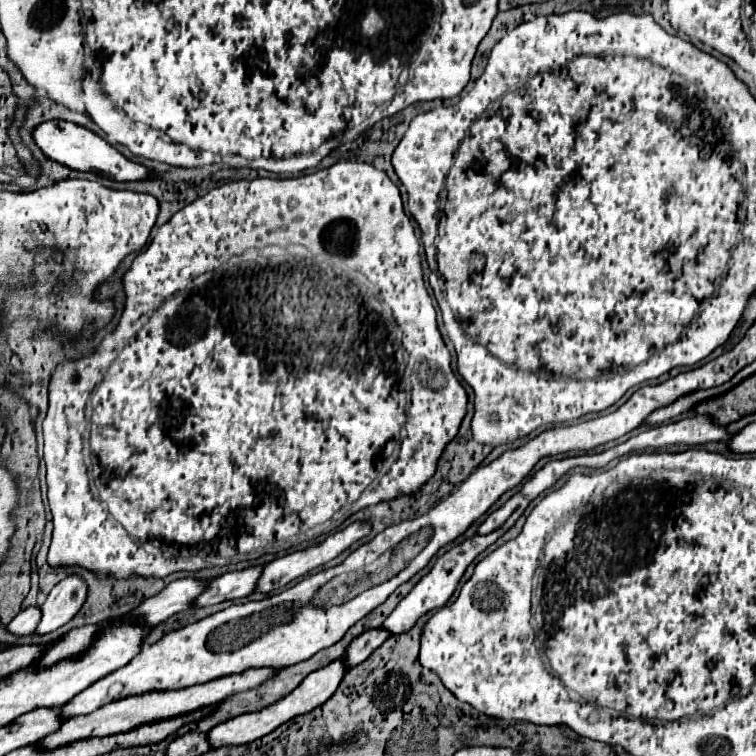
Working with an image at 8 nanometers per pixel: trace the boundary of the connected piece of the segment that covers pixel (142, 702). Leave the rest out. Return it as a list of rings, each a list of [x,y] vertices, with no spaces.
[[[249,670],[247,674],[233,674],[231,678],[219,678],[219,682],[207,682],[203,686],[195,686],[195,688],[191,686],[187,690],[173,690],[173,692],[163,692],[163,694],[141,694],[139,698],[123,698],[119,702],[111,702],[111,704],[95,710],[95,714],[87,714],[83,718],[71,718],[71,720],[63,722],[55,732],[51,732],[43,740],[39,740],[37,748],[39,750],[55,750],[55,748],[73,744],[77,740],[123,734],[123,732],[135,730],[143,724],[153,724],[153,722],[185,716],[185,714],[197,712],[201,708],[213,706],[215,702],[221,702],[223,698],[227,698],[227,694],[233,694],[235,690],[251,690],[275,672],[277,670]]]

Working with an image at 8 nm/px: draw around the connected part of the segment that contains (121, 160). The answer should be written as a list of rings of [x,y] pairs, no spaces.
[[[49,120],[43,122],[41,126],[35,128],[33,138],[37,146],[55,162],[65,164],[71,170],[79,172],[97,172],[103,176],[109,176],[115,182],[135,182],[135,180],[147,180],[151,178],[149,168],[127,160],[123,154],[119,154],[111,144],[107,144],[101,136],[93,134],[91,130],[77,126],[73,122],[63,122],[63,120]]]

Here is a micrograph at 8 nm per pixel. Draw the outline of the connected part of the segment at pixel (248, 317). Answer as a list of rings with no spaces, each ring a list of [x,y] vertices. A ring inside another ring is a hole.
[[[337,162],[331,168],[313,174],[303,174],[297,178],[255,178],[255,180],[237,180],[237,182],[223,184],[211,190],[209,194],[205,194],[203,198],[197,198],[195,202],[179,210],[167,224],[163,224],[157,230],[155,238],[151,240],[149,248],[137,254],[131,268],[123,274],[121,280],[125,292],[125,308],[115,332],[105,336],[95,348],[95,352],[87,354],[85,358],[71,360],[67,364],[57,366],[49,382],[49,410],[47,410],[47,418],[43,420],[43,434],[45,434],[43,458],[47,464],[49,506],[55,524],[53,542],[47,556],[51,568],[81,566],[93,572],[99,580],[103,578],[125,580],[131,576],[165,578],[173,572],[183,572],[183,570],[197,572],[203,568],[225,566],[235,560],[247,560],[251,554],[269,550],[275,542],[299,544],[303,542],[305,534],[311,532],[311,528],[317,528],[321,524],[327,524],[325,528],[327,532],[335,530],[349,514],[355,512],[355,502],[383,472],[381,462],[383,462],[385,444],[401,436],[401,426],[405,426],[405,412],[407,412],[407,392],[405,392],[407,378],[403,378],[403,366],[407,366],[407,358],[411,358],[409,362],[411,410],[409,410],[409,424],[405,426],[407,438],[403,440],[399,462],[395,462],[395,466],[387,474],[383,474],[379,486],[371,490],[371,496],[375,496],[375,504],[383,500],[391,502],[401,494],[407,496],[419,492],[433,478],[437,470],[437,462],[447,442],[451,442],[457,436],[459,426],[467,414],[467,392],[451,370],[451,354],[437,330],[435,308],[423,284],[419,242],[415,238],[411,220],[405,216],[399,188],[389,180],[385,172],[373,168],[371,164]],[[90,398],[93,412],[89,420],[91,422],[89,450],[93,460],[93,482],[101,500],[100,510],[97,510],[97,502],[89,492],[89,476],[85,472],[87,468],[81,452],[83,432],[87,426],[85,406]]]

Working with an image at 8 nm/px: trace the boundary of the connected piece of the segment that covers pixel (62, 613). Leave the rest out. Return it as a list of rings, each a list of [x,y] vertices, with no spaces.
[[[67,576],[65,580],[61,580],[41,604],[41,620],[35,628],[35,634],[43,636],[61,628],[79,612],[83,598],[87,598],[87,592],[85,582],[79,576]]]

